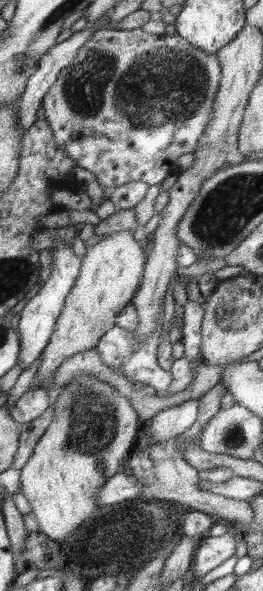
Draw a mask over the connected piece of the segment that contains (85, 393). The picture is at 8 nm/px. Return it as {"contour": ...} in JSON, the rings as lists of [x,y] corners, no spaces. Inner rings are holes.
{"contour":[[[89,374],[77,375],[73,382],[57,389],[53,396],[55,417],[39,438],[29,461],[20,469],[20,481],[21,493],[28,499],[33,514],[38,519],[38,531],[61,545],[73,537],[75,530],[97,511],[98,503],[94,495],[98,489],[110,477],[125,470],[141,423],[128,397],[123,397],[111,385]]]}

